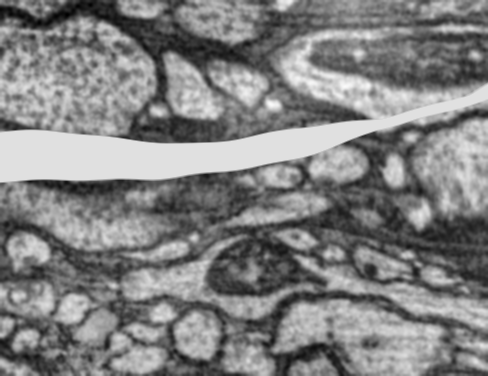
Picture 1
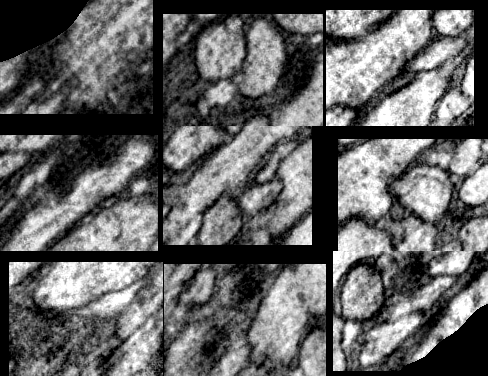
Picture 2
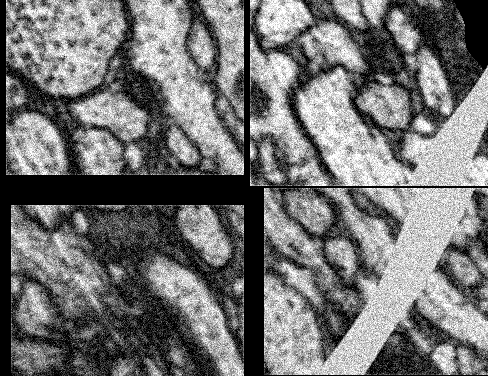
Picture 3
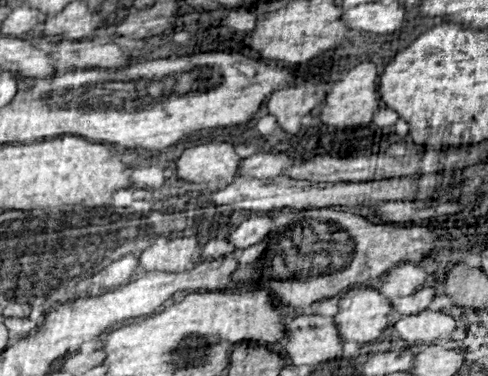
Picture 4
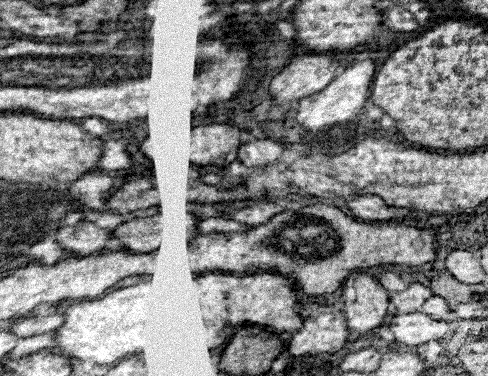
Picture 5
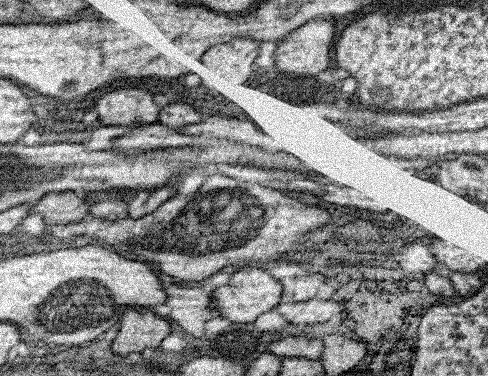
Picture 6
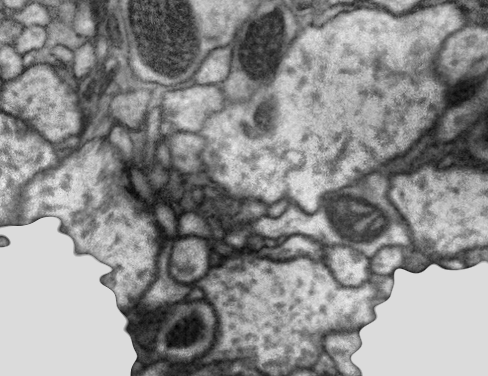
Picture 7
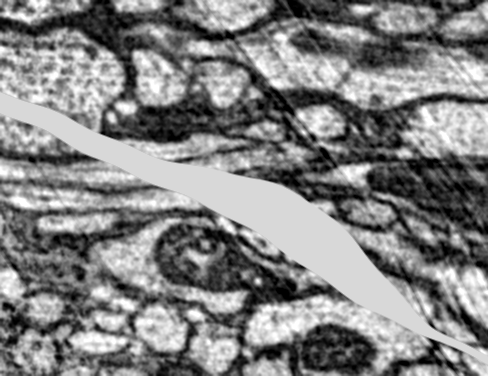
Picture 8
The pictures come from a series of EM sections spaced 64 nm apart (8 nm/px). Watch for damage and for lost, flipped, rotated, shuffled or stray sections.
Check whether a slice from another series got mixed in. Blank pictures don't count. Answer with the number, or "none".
7

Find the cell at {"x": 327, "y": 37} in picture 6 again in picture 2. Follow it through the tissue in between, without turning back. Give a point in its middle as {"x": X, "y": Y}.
{"x": 264, "y": 62}

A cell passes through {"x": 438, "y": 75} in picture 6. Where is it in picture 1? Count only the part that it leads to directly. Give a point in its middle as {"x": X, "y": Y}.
{"x": 81, "y": 78}

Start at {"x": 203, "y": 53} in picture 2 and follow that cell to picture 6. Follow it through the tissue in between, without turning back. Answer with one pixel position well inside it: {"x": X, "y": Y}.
{"x": 230, "y": 65}

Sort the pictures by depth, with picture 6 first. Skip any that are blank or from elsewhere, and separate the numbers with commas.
6, 8, 4, 1, 5, 3, 2

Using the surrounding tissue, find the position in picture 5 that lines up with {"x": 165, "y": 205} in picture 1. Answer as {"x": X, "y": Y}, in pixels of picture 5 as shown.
{"x": 373, "y": 168}

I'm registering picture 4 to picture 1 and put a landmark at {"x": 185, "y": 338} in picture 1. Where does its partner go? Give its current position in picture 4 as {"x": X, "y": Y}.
{"x": 381, "y": 313}

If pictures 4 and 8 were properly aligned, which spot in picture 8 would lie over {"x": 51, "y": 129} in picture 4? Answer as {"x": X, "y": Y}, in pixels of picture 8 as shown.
{"x": 461, "y": 88}

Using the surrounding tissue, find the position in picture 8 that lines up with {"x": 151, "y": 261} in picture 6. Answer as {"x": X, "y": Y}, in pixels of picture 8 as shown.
{"x": 261, "y": 300}

